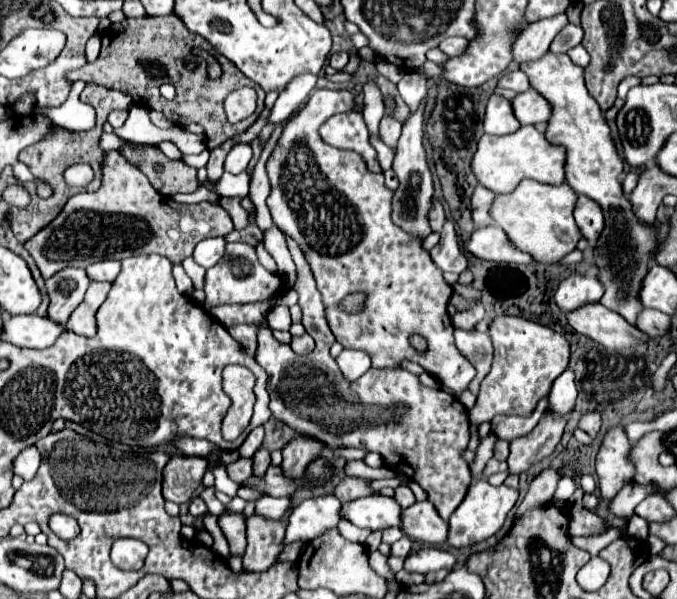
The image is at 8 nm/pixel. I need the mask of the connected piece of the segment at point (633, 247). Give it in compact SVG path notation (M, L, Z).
M547 52L535 62L523 62L519 68L527 74L531 88L535 88L551 104L551 118L547 120L545 138L551 144L565 148L565 174L569 186L577 194L593 198L603 208L605 230L597 248L593 250L595 264L601 270L599 280L607 290L607 300L601 300L601 304L621 314L629 324L635 324L635 318L643 308L641 302L637 302L637 290L641 288L641 278L645 278L647 262L657 248L655 228L637 222L631 212L631 204L621 190L619 174L623 172L623 160L615 150L601 108L585 88L583 68L573 64L567 54L553 52Z

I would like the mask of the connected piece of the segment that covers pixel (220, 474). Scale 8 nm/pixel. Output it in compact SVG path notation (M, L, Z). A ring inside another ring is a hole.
M225 466L215 468L213 474L215 474L215 488L217 488L219 492L225 492L225 494L229 494L229 496L235 496L235 492L237 492L239 486L237 486L229 476L227 476Z

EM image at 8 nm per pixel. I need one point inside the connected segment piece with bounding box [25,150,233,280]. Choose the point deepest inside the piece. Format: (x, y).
(80, 235)

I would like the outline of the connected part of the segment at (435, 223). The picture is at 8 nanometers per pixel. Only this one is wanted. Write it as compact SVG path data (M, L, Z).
M433 197L433 208L429 214L431 228L434 232L441 233L445 223L445 213L442 203Z

